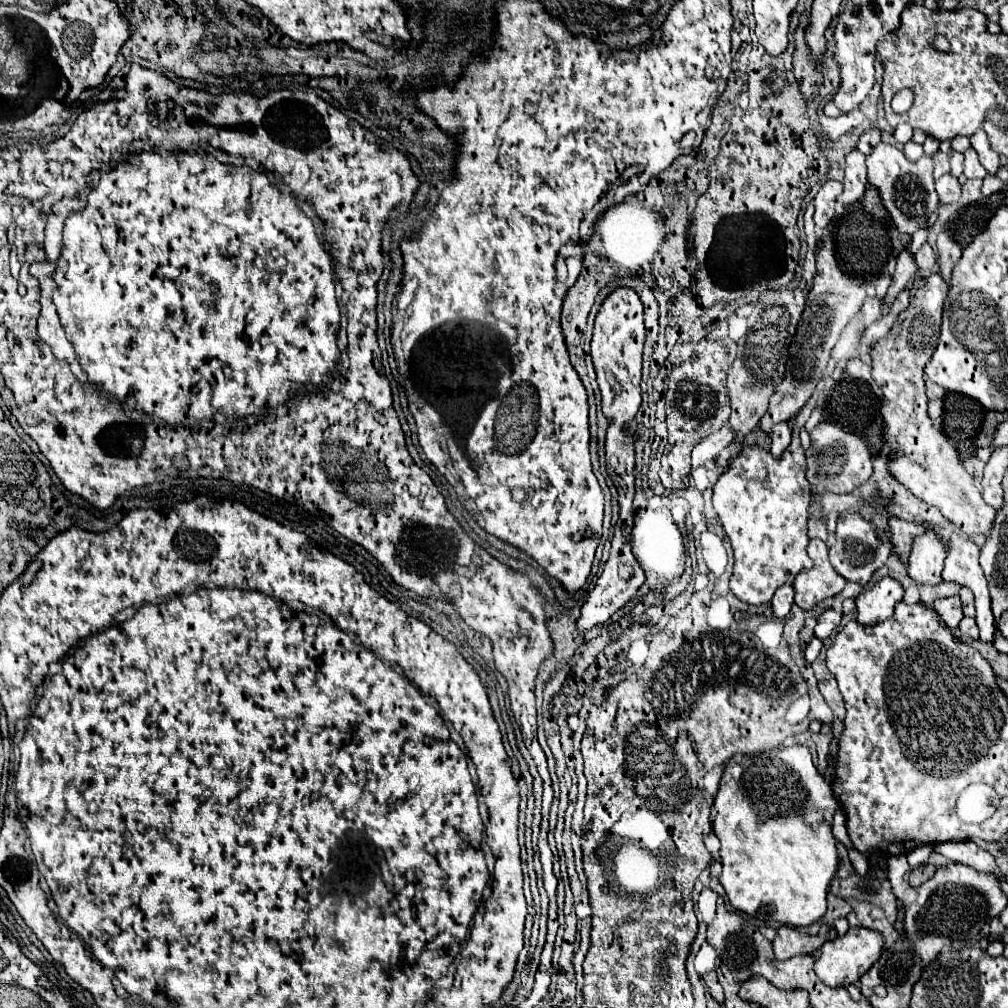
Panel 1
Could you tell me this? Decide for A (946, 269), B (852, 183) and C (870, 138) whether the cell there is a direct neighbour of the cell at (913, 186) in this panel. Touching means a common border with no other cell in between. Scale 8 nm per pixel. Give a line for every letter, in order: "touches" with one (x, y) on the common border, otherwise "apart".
A: apart
B: touches (867, 171)
C: touches (872, 148)

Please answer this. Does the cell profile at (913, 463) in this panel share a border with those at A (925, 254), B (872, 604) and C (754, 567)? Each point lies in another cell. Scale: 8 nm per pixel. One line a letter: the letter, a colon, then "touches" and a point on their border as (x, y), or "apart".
A: touches (928, 270)
B: apart
C: apart

